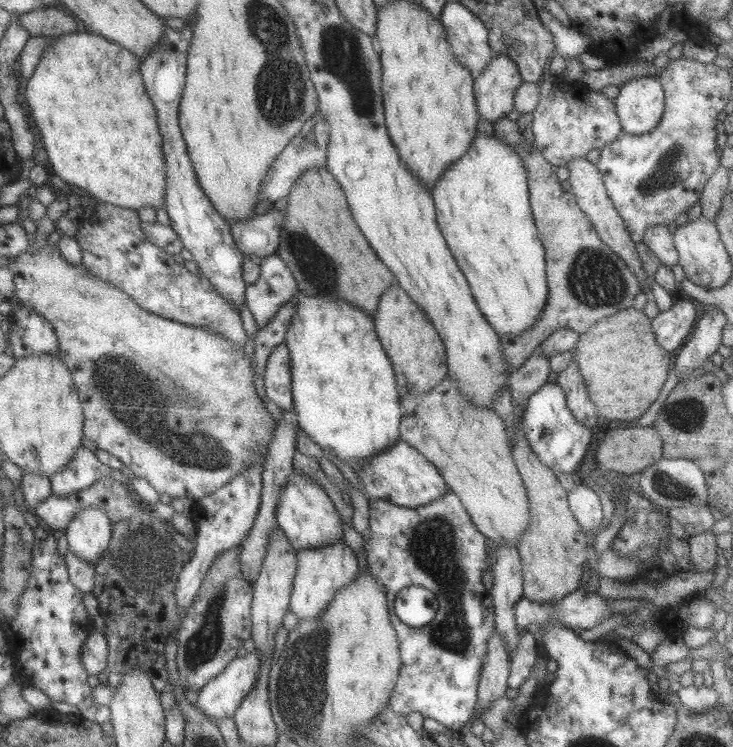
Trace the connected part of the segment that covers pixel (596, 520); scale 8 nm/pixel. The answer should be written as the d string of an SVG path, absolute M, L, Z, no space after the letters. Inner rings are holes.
M577 483L575 488L567 491L567 501L575 521L585 534L602 524L599 498L591 488L588 488L587 483Z

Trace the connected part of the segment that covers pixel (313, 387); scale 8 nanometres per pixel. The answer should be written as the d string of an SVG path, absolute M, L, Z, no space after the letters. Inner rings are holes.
M299 290L290 300L297 300L297 305L284 342L289 350L291 394L298 428L322 450L331 452L349 466L395 443L399 436L401 400L391 363L375 334L371 316L341 299L319 300L319 296L311 297Z

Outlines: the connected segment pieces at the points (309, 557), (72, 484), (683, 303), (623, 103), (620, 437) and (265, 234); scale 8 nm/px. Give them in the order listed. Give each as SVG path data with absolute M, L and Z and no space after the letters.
M338 538L336 542L326 546L299 550L296 552L296 560L297 568L293 577L288 609L299 622L312 620L321 614L333 595L353 581L353 577L358 573L356 554L345 544L343 538Z
M79 446L71 461L64 466L64 469L48 477L51 496L63 497L84 490L99 478L104 477L114 479L119 483L125 480L125 476L121 472L109 469L109 467L101 464L91 451Z
M679 294L674 296L671 307L668 310L659 311L650 320L650 327L657 344L672 354L692 330L698 316L699 312L691 298Z
M642 76L622 83L613 99L623 133L646 134L657 126L663 111L664 94L656 76Z
M612 426L597 445L596 464L620 475L640 474L662 457L662 440L652 426Z
M269 210L265 214L231 224L230 232L237 250L244 256L255 254L261 259L275 253L282 230L281 221L281 210Z

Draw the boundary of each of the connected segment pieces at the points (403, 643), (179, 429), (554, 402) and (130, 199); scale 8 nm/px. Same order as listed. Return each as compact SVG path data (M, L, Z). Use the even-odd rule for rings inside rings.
M446 490L444 496L433 500L430 504L425 504L424 506L419 506L416 508L404 508L399 507L385 501L379 501L374 499L368 499L369 504L369 538L364 541L364 552L367 555L366 559L366 568L369 569L369 573L373 577L377 578L377 581L383 585L385 589L385 597L388 598L390 602L389 616L390 622L392 623L393 628L395 629L395 634L397 635L397 644L400 654L400 668L399 674L397 675L397 680L395 681L393 690L391 691L391 696L389 696L389 707L391 710L394 710L397 715L405 717L409 712L417 711L421 714L422 718L432 718L437 720L443 726L447 727L449 730L458 731L460 728L465 726L466 722L473 720L474 706L477 702L476 688L478 685L478 680L481 672L481 665L483 665L483 657L487 653L487 639L491 637L491 633L494 631L494 612L492 609L492 599L488 595L488 589L482 584L482 575L486 570L487 563L489 560L486 558L485 552L485 536L478 532L471 522L470 517L467 515L467 512L464 510L464 507L461 505L459 498L451 490ZM407 586L422 586L432 592L438 602L438 610L436 611L435 618L430 625L430 627L420 628L417 630L412 630L409 626L405 626L399 621L399 618L393 614L392 600L397 596L397 592L401 588L407 588Z
M27 233L29 247L21 251L19 255L13 258L7 258L9 265L6 267L13 274L13 286L15 286L15 295L18 302L39 313L52 326L58 344L58 357L71 373L73 385L77 389L77 396L80 400L82 414L84 416L82 426L82 436L93 442L96 448L104 450L118 458L123 465L135 475L143 478L155 489L155 492L167 494L171 499L188 498L193 501L211 495L215 490L221 488L231 481L231 478L238 476L241 472L246 472L247 467L257 460L257 463L263 464L269 439L273 435L275 422L271 414L267 412L265 405L260 398L260 391L253 385L254 372L251 370L250 360L243 350L237 350L231 346L229 340L223 340L221 336L207 332L199 326L187 326L175 320L161 318L156 314L151 314L143 310L133 299L123 291L115 288L111 283L99 279L97 276L89 273L89 270L81 264L72 266L63 259L59 249L54 245L46 243L43 246L35 245L35 233Z
M546 382L527 397L527 403L521 412L521 431L537 459L555 474L573 474L591 442L591 429L575 421L575 417L567 408L565 393L557 383Z
M78 30L69 34L61 34L50 40L47 49L44 50L41 59L34 72L27 80L23 82L21 92L25 98L25 104L29 108L28 116L33 120L37 132L41 134L41 142L47 154L47 160L51 164L51 170L63 182L80 193L87 194L92 203L107 203L119 208L139 210L141 207L151 206L153 209L164 206L165 200L165 160L163 160L163 143L160 133L157 129L157 114L155 108L146 93L143 86L143 80L140 75L140 62L126 48L117 43L108 42L105 38L97 34L88 33L85 30Z

